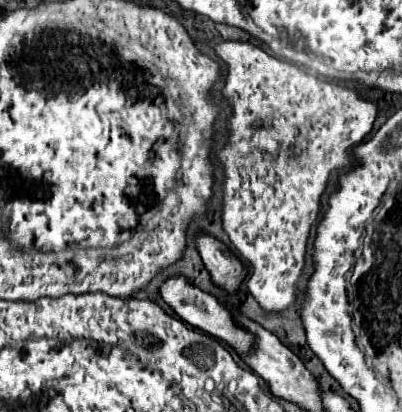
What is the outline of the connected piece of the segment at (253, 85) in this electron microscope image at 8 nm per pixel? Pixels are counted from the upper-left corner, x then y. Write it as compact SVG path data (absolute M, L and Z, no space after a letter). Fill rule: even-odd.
M221 42L215 44L217 56L227 64L227 84L223 96L233 106L229 128L237 138L243 138L243 158L235 166L227 166L225 180L225 228L233 246L253 266L253 274L247 280L249 292L269 312L279 312L295 302L295 284L303 272L305 244L311 224L317 220L319 200L325 192L327 176L345 168L351 158L349 150L371 132L377 108L375 104L361 100L351 88L337 86L335 82L319 80L317 76L297 68L291 62L269 56L261 48L249 42ZM255 120L263 120L265 128L251 128Z

